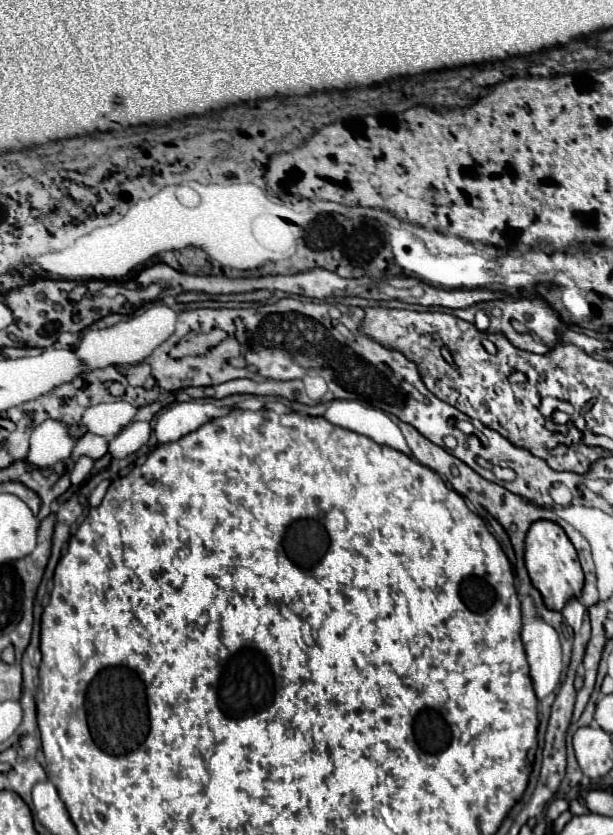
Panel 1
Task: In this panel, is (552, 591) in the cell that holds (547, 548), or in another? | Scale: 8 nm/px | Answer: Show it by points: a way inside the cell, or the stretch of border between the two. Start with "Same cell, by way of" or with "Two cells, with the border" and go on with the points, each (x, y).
Same cell, by way of (549, 560)

